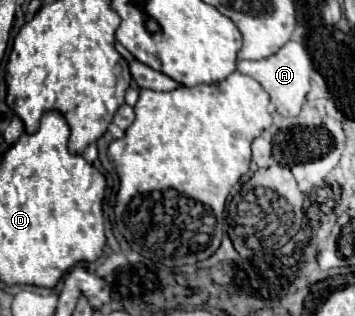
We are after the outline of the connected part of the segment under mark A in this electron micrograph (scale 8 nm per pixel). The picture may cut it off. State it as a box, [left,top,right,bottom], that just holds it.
[238,42,312,116]

